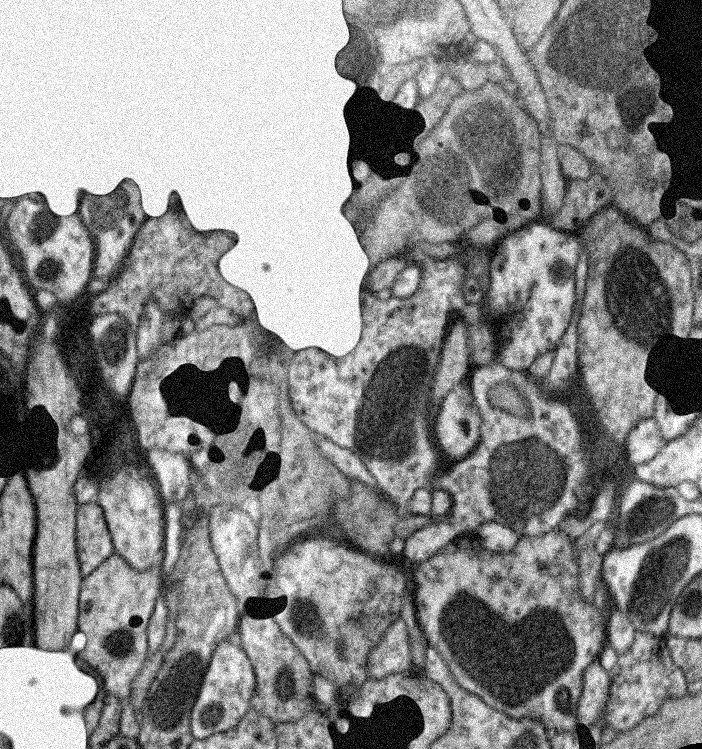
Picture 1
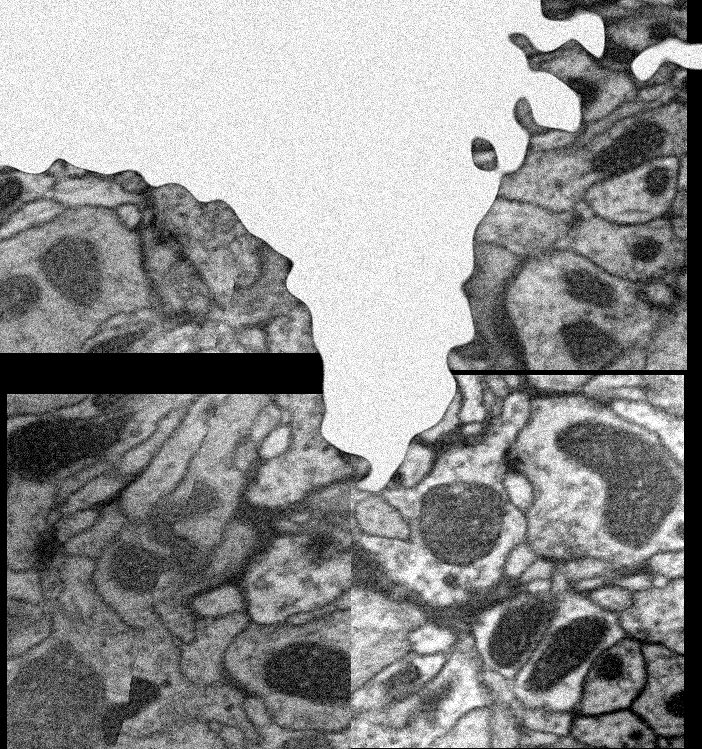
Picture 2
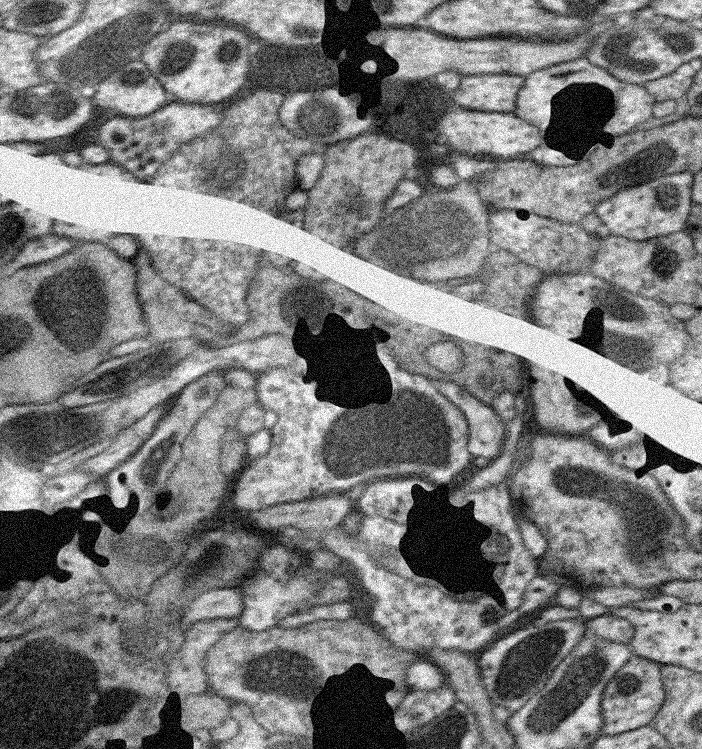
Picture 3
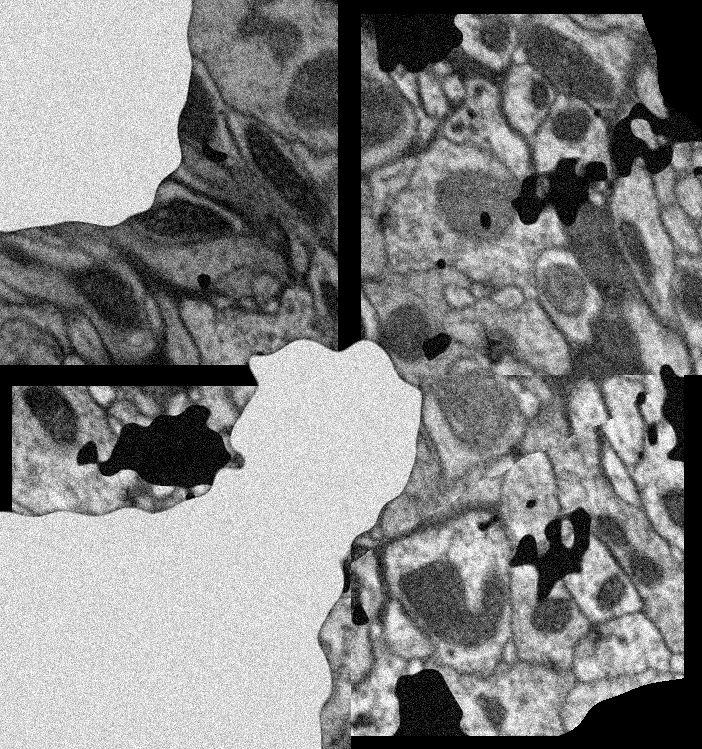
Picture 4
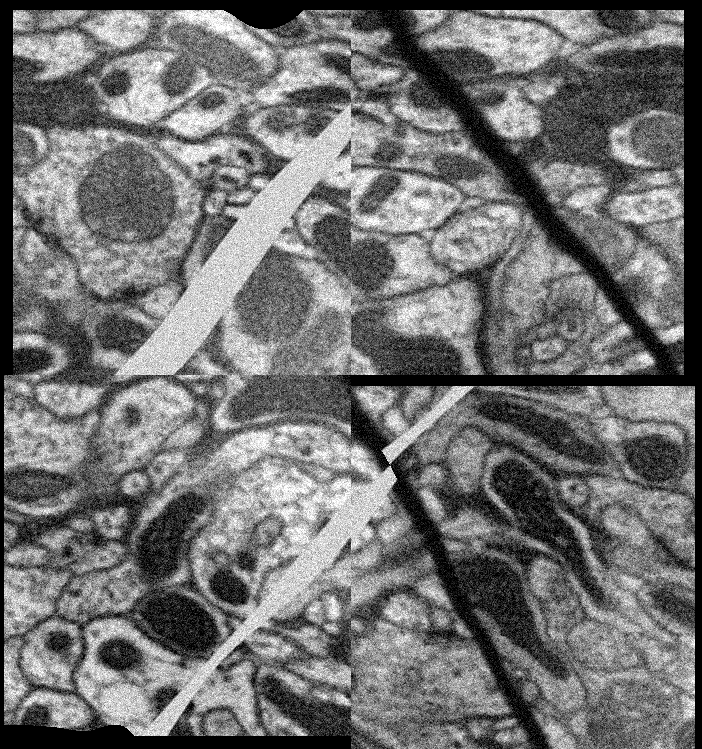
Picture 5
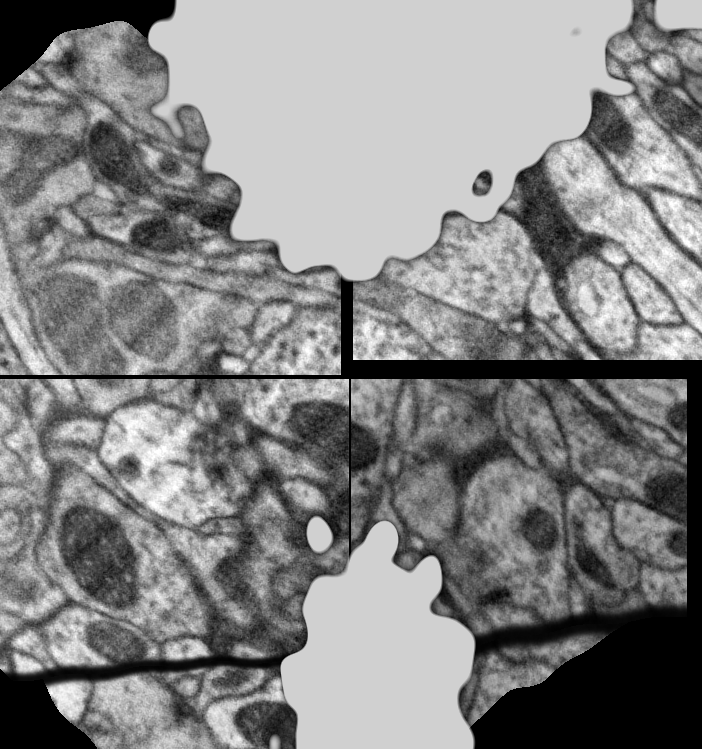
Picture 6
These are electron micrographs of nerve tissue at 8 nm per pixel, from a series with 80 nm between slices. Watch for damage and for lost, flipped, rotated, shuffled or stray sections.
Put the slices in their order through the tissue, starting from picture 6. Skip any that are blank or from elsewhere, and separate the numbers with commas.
6, 1, 2, 3, 4, 5

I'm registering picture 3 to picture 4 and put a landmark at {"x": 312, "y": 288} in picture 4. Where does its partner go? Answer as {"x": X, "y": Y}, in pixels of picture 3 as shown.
{"x": 264, "y": 370}

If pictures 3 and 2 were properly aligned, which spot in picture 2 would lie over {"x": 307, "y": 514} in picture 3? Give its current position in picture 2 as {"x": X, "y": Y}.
{"x": 322, "y": 505}

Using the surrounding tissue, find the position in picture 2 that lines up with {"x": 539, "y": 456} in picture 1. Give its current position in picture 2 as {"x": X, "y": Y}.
{"x": 441, "y": 537}

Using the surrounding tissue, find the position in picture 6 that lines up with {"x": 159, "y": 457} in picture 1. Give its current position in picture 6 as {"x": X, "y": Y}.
{"x": 545, "y": 289}

